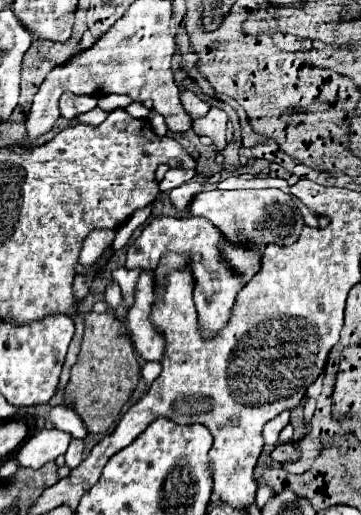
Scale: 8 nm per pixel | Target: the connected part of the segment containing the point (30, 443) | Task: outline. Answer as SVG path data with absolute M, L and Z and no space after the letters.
M40 430L38 434L30 436L26 440L26 444L22 444L22 448L18 450L18 462L20 466L28 466L28 468L40 468L46 462L56 460L60 454L66 454L66 448L70 444L72 436L68 432L62 430Z

